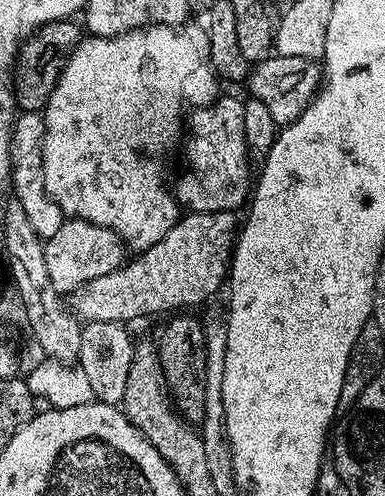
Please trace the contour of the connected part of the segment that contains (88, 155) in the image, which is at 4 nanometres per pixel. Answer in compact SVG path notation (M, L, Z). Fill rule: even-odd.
M194 21L186 25L166 27L164 23L156 23L150 27L138 27L132 31L126 31L120 35L101 36L91 35L80 38L79 44L75 46L63 71L59 74L57 85L49 97L47 106L41 114L45 121L45 137L43 138L43 176L45 177L45 189L50 199L63 210L64 216L73 219L84 219L95 225L113 229L119 238L123 240L128 248L131 247L135 253L148 251L153 245L157 245L169 229L181 218L181 204L175 197L175 192L163 180L163 167L151 155L163 155L171 151L175 146L180 146L181 136L185 131L185 116L196 107L207 107L214 103L221 94L220 76L215 74L215 67L209 57L209 37L202 26L199 27Z

